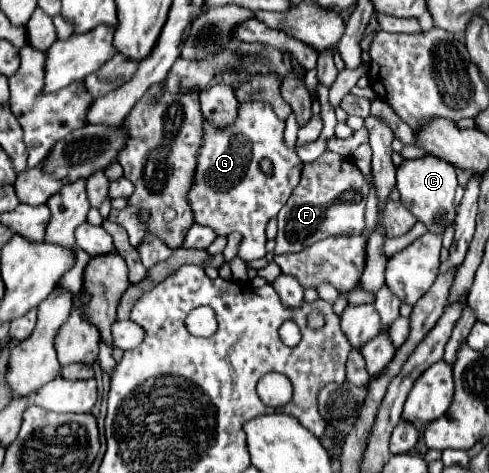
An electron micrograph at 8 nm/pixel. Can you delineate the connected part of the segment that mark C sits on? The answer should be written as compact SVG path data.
M419 158L419 160L405 160L397 168L397 190L401 194L403 206L421 222L425 224L427 232L443 236L449 226L455 224L455 188L457 188L457 174L455 166L439 160L439 158Z

